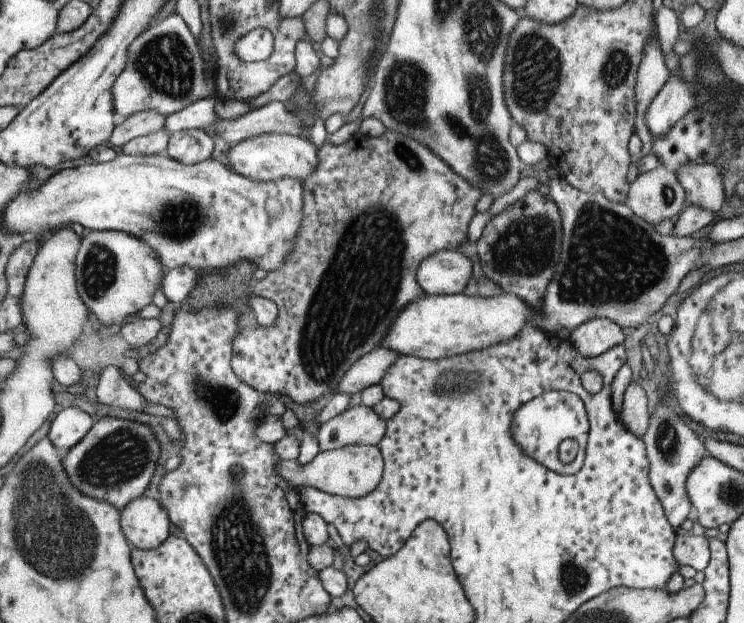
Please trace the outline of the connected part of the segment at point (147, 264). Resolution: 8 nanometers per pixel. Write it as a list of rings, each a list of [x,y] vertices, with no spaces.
[[[91,231],[80,240],[74,260],[76,291],[89,314],[97,318],[103,331],[111,324],[123,324],[135,317],[137,312],[151,304],[153,292],[160,288],[165,274],[161,263],[158,263],[156,252],[136,236],[123,231]]]

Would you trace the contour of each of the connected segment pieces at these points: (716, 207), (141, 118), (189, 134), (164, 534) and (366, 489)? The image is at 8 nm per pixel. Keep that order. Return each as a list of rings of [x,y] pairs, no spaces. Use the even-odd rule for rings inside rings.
[[[713,163],[684,164],[676,170],[676,179],[694,207],[720,215],[726,198],[723,194],[721,168]]]
[[[146,110],[129,115],[121,124],[114,126],[107,145],[115,150],[132,138],[153,134],[164,128],[165,116],[154,110]]]
[[[199,129],[172,132],[168,138],[165,152],[168,157],[192,165],[211,158],[213,141],[211,134]]]
[[[138,496],[128,502],[119,517],[121,534],[133,549],[157,548],[169,536],[169,519],[159,501]]]
[[[371,445],[344,446],[330,451],[319,451],[309,464],[299,466],[297,460],[277,462],[276,473],[294,489],[301,485],[313,487],[321,492],[354,499],[370,493],[379,484],[382,475],[382,456],[377,447]]]

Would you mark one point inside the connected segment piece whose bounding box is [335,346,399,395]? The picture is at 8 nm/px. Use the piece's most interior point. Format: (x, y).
(368, 370)

